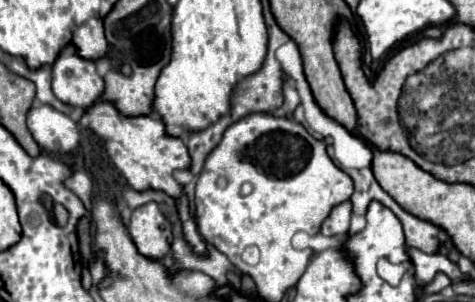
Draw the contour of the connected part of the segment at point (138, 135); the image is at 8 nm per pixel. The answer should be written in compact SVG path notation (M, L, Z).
M98 101L88 111L84 111L80 123L84 127L92 129L98 137L104 139L106 151L108 151L112 163L120 169L120 173L124 175L124 179L128 181L128 185L134 191L156 189L156 191L164 191L168 197L172 197L176 201L178 219L182 221L182 233L184 233L186 243L192 247L192 251L196 255L208 255L206 241L200 237L196 221L190 215L190 203L188 203L188 197L184 193L184 187L174 179L174 171L190 169L192 159L188 155L186 143L182 139L174 139L174 137L166 135L160 119L154 119L154 117L122 117L116 111L116 107L108 101Z

